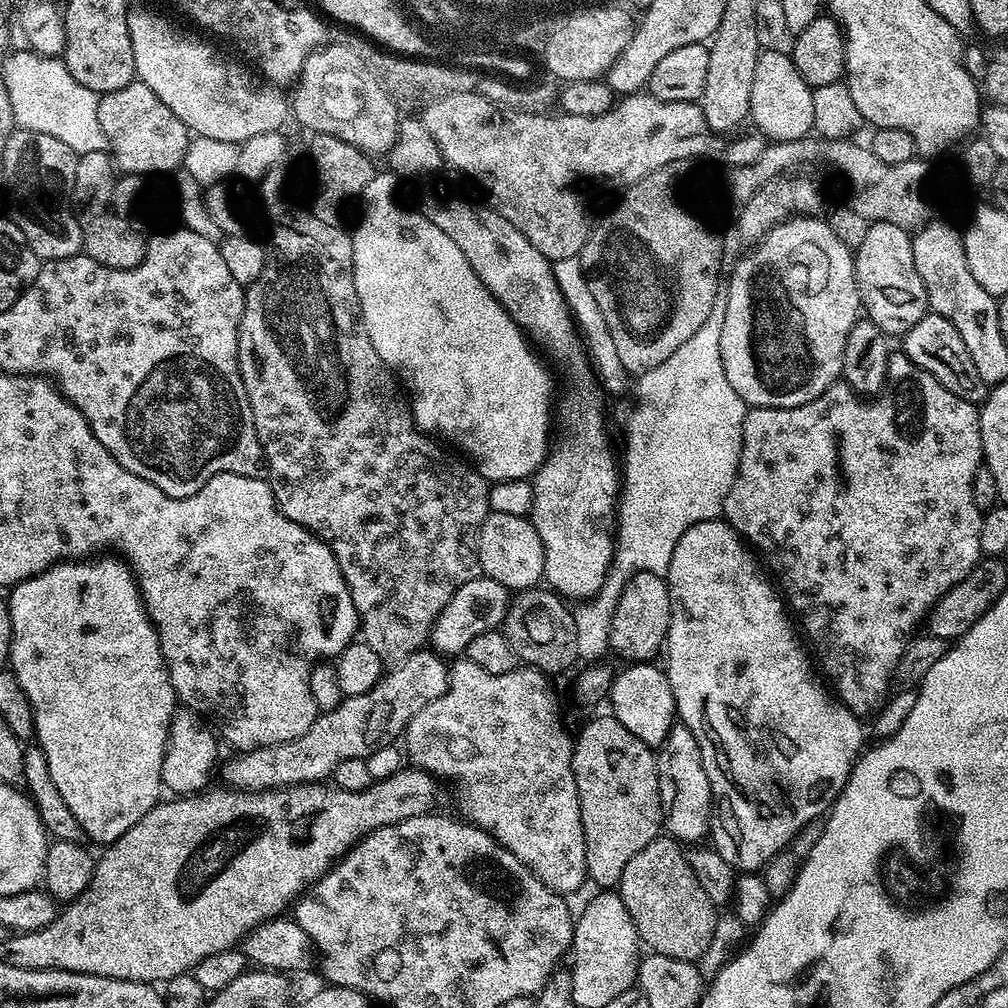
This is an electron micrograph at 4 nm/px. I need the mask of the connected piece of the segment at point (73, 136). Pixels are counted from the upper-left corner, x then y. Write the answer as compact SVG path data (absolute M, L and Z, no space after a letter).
M31 50L23 51L11 53L13 56L5 64L2 76L10 98L13 121L31 132L50 134L50 138L66 142L66 146L77 154L105 151L108 147L106 134L102 134L102 122L98 122L100 96L86 90L86 86L70 74L63 59L39 56Z

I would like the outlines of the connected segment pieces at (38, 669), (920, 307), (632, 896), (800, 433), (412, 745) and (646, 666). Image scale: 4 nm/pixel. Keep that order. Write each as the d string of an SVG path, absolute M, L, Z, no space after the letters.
M104 554L101 560L97 558L88 558L83 562L61 562L53 564L51 568L47 568L45 572L40 572L36 576L31 576L29 580L24 580L21 584L15 585L11 589L12 596L7 597L8 609L10 610L10 626L12 627L12 655L10 657L10 670L18 678L18 682L22 686L22 690L26 694L26 698L32 707L34 714L34 722L36 723L35 739L38 741L38 746L46 754L46 762L50 762L50 778L54 778L54 786L58 786L58 794L62 794L62 802L66 802L66 806L70 806L70 811L74 813L74 818L78 818L78 822L82 826L85 837L90 841L97 840L100 846L113 844L122 834L126 834L126 830L130 830L130 826L134 826L134 822L138 822L143 818L154 805L161 803L162 785L162 764L164 755L168 746L168 731L172 728L172 720L178 711L178 701L176 699L176 691L170 682L170 674L168 673L168 664L164 661L162 654L162 646L160 645L160 635L156 632L156 625L152 623L151 617L148 616L148 609L144 605L144 597L140 591L140 586L136 581L136 573L123 559L117 558L115 555Z
M890 222L869 223L866 238L862 238L854 250L854 259L863 311L867 319L875 322L889 337L899 337L911 330L922 317L929 315L926 286L922 286L918 266L914 266L909 229L899 228Z
M667 834L657 836L654 842L642 846L642 850L630 858L630 866L622 870L618 895L626 910L630 910L630 918L638 930L641 945L655 955L696 962L701 959L715 936L717 905L706 898L706 890L702 890L698 878L694 878L694 870L690 870L690 862L681 841L674 840Z
M926 374L916 380L918 386L922 388L922 398L924 400L922 404L924 406L914 406L914 410L920 410L922 414L922 420L920 424L916 424L910 434L910 438L914 438L912 442L914 444L906 444L906 440L902 440L904 444L880 444L884 440L880 440L878 432L874 432L874 412L870 410L870 402L865 402L857 393L852 391L852 387L846 382L837 382L829 386L821 396L814 398L810 402L806 402L802 406L794 406L793 408L753 408L749 407L748 415L744 418L744 446L742 448L742 454L740 455L740 468L736 472L736 481L734 486L730 490L730 494L726 498L724 503L723 515L726 517L729 524L732 525L732 529L739 532L741 536L744 537L745 541L749 545L755 546L758 549L760 547L759 555L763 557L766 561L768 559L767 567L780 575L780 580L778 579L779 587L782 589L783 595L786 597L787 603L790 605L791 611L795 613L798 617L800 615L799 623L802 625L802 632L805 637L806 635L812 639L811 647L814 649L816 647L816 652L820 655L820 664L822 667L828 671L827 679L830 681L832 679L831 687L834 689L835 695L838 699L847 705L851 712L857 714L865 714L873 708L873 710L879 709L881 705L884 704L886 697L889 695L890 689L888 690L888 684L890 688L890 681L895 677L896 667L898 662L902 658L902 654L906 650L909 640L913 639L914 633L917 631L916 623L923 621L927 617L928 613L932 611L934 605L940 601L942 594L946 594L954 586L958 586L958 582L962 582L962 578L966 578L966 574L970 574L970 570L974 570L974 566L980 563L982 559L982 553L980 550L980 539L982 538L982 513L978 510L978 506L974 506L974 490L972 489L972 483L974 482L974 474L982 466L982 457L984 451L982 450L982 438L980 437L980 413L978 411L977 405L966 402L966 398L958 398L958 394L950 394L950 390L946 390L946 386L942 386L942 382L938 382L938 378L934 378L934 374Z
M460 659L456 665L454 663L451 665L446 694L442 694L442 698L437 698L435 702L430 702L430 706L422 706L422 710L418 710L418 714L414 714L414 718L408 723L408 727L404 729L402 744L406 749L407 759L409 756L412 759L409 761L415 767L422 768L437 777L457 776L464 783L464 792L468 795L469 814L467 813L467 815L471 818L471 821L487 829L501 844L505 844L553 892L569 894L568 892L574 891L580 883L585 883L588 874L586 870L586 846L584 845L580 803L578 802L574 770L572 769L572 746L574 740L571 735L568 737L560 726L560 716L556 713L556 704L552 701L551 690L548 689L549 677L543 672L537 672L531 666L520 666L517 667L516 671L507 672L506 674L490 674L486 670L482 670L482 666L478 666L473 660Z
M632 662L615 673L610 693L611 715L616 717L634 738L642 738L649 746L659 746L677 723L676 703L670 690L668 673L663 667L655 668L652 662Z

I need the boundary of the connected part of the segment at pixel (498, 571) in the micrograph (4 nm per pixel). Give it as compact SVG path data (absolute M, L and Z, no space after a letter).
M489 511L484 525L480 528L476 549L481 573L506 589L527 590L537 587L544 580L542 538L538 538L538 530L534 530L529 517Z

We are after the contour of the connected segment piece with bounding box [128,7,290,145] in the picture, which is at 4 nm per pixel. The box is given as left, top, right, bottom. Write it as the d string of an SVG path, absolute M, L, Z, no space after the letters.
M133 7L128 14L128 25L130 26L130 46L134 46L134 66L136 67L136 75L139 83L150 86L150 90L154 90L154 94L158 94L158 98L162 98L162 102L166 102L166 106L170 106L170 110L174 110L174 118L178 118L187 126L189 133L201 136L202 138L218 138L222 142L234 142L240 145L246 138L255 138L258 134L270 134L271 132L279 132L285 126L284 123L290 120L290 100L287 95L284 96L279 92L277 85L272 82L263 82L252 80L252 76L239 64L236 60L227 60L218 49L212 44L207 44L200 36L195 36L192 32L187 32L184 28L179 28L172 20L167 20L160 12L151 12L148 8Z

